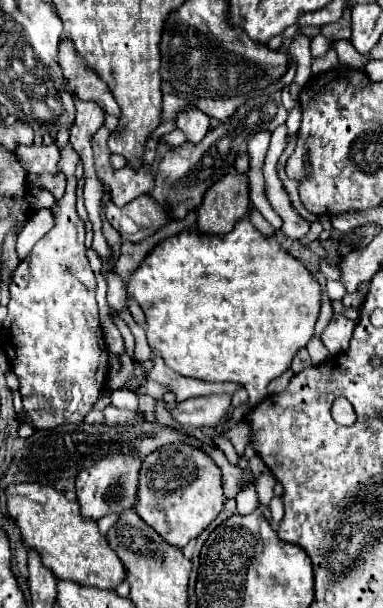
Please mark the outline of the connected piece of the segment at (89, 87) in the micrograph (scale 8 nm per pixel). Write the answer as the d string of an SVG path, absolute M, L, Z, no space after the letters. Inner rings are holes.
M62 38L58 46L58 64L66 80L66 92L70 92L78 100L86 100L86 102L92 100L108 114L118 116L118 104L110 96L110 92L106 92L106 86L102 84L102 80L98 80L94 72L86 72L82 64L74 60L74 46L66 38Z

